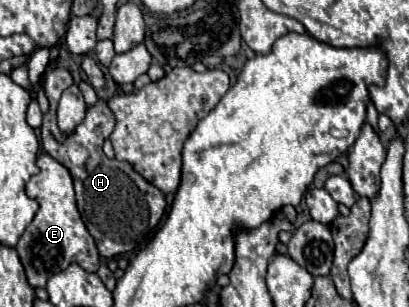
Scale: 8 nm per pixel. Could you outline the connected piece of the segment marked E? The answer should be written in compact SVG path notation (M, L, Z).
M48 153L38 155L36 165L40 167L40 173L36 177L30 177L30 181L26 183L26 195L38 201L40 209L16 245L28 283L32 287L46 287L46 279L50 275L54 275L56 271L64 271L64 267L74 261L86 271L98 271L100 255L92 235L88 235L88 229L80 219L70 171Z

